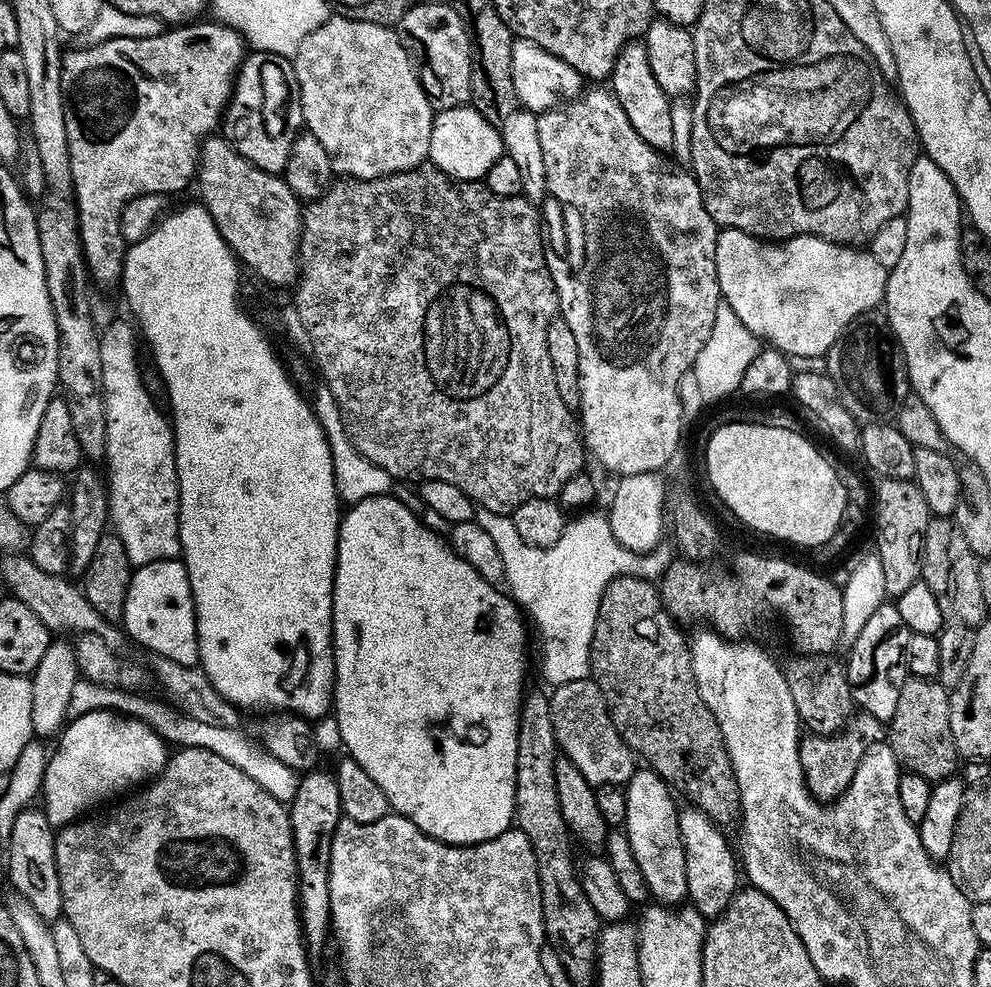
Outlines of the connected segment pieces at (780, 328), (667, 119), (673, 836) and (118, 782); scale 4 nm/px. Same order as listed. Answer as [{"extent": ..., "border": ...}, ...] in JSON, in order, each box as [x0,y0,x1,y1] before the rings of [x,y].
[{"extent":[716,228,889,356],"border":[[[720,228],[716,233],[716,273],[720,283],[720,295],[723,303],[732,308],[734,314],[751,330],[753,335],[761,341],[767,342],[771,347],[779,348],[781,352],[792,355],[812,355],[823,356],[844,331],[853,327],[861,319],[863,312],[871,310],[875,304],[879,305],[884,299],[884,291],[888,285],[889,269],[874,259],[866,250],[861,250],[856,246],[845,246],[837,244],[831,240],[824,240],[821,236],[793,235],[791,239],[783,242],[769,242],[757,236],[751,236],[740,229]]]},{"extent":[610,42,674,150],"border":[[[629,42],[621,49],[619,56],[616,58],[616,65],[612,67],[610,88],[618,98],[622,110],[626,110],[626,118],[630,118],[630,126],[634,126],[634,130],[638,130],[640,137],[642,137],[651,148],[657,150],[671,149],[672,143],[674,142],[673,119],[671,118],[672,100],[662,90],[662,86],[658,86],[658,78],[654,78],[654,70],[650,70],[648,50],[643,43]]]},{"extent":[622,766,688,906],"border":[[[640,766],[628,779],[624,793],[626,822],[622,830],[630,838],[630,850],[642,870],[642,878],[646,878],[649,897],[665,906],[683,905],[688,895],[686,854],[680,837],[680,813],[673,789],[651,766]]]},{"extent":[42,710,170,830],"border":[[[101,710],[83,712],[75,719],[59,733],[56,749],[46,760],[42,807],[56,830],[91,813],[95,804],[159,776],[170,755],[160,733],[139,718]]]}]

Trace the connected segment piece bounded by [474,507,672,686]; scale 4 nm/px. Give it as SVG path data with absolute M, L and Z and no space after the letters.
M479 507L474 514L474 520L477 524L483 528L486 534L490 535L492 541L497 548L497 554L503 563L504 570L504 580L506 585L508 584L510 590L508 589L509 595L516 600L519 604L519 607L528 615L528 613L533 617L532 620L541 635L540 646L542 648L542 670L544 672L545 678L550 682L549 685L555 686L557 684L565 684L566 682L574 682L585 680L591 675L591 652L592 652L592 640L593 640L593 628L596 625L597 610L601 602L601 596L604 593L605 586L609 584L611 580L618 576L634 576L641 577L643 580L655 581L664 575L664 570L671 563L671 555L668 556L667 552L664 551L664 548L657 548L653 552L648 552L646 554L634 553L626 548L622 548L621 545L614 538L612 534L611 524L608 520L608 517L605 513L594 512L583 513L582 516L573 521L571 519L565 526L562 535L554 544L549 547L538 547L534 545L528 545L520 538L516 526L511 518L511 515L507 513L500 513L494 511L488 511L485 508Z

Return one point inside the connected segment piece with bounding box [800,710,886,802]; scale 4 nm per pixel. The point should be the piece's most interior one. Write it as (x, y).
(829, 763)

